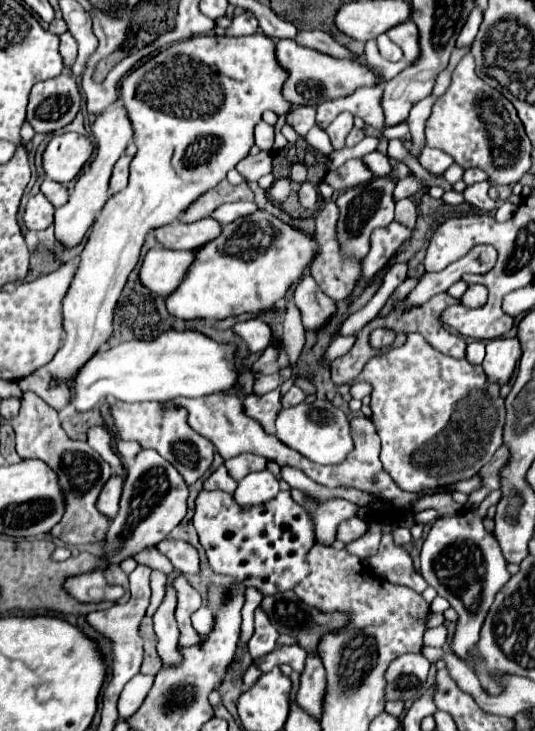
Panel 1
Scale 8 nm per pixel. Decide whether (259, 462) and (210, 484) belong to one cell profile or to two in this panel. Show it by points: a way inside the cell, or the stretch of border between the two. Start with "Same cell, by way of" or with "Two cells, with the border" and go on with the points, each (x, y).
Two cells, with the border (225, 464), (227, 471), (229, 471), (229, 473), (238, 482)

